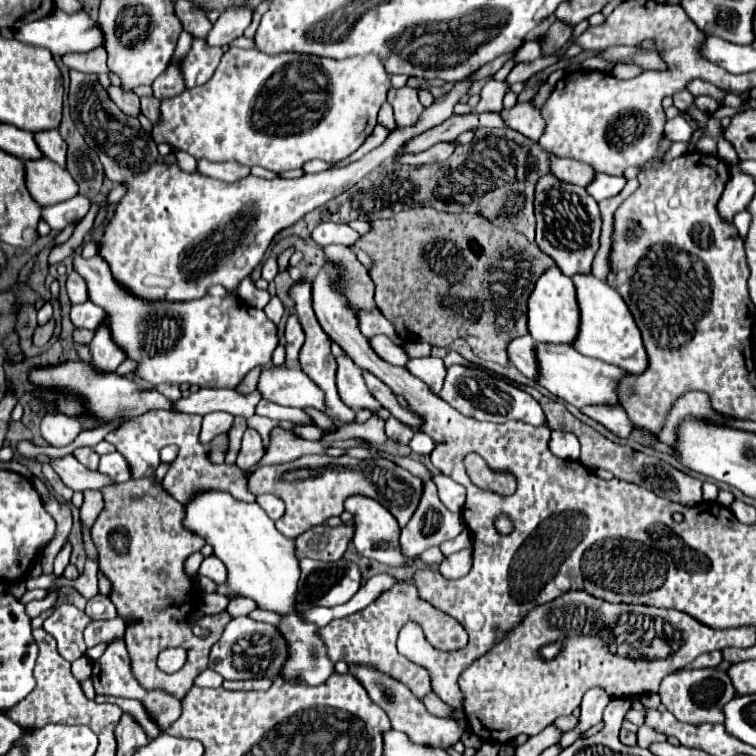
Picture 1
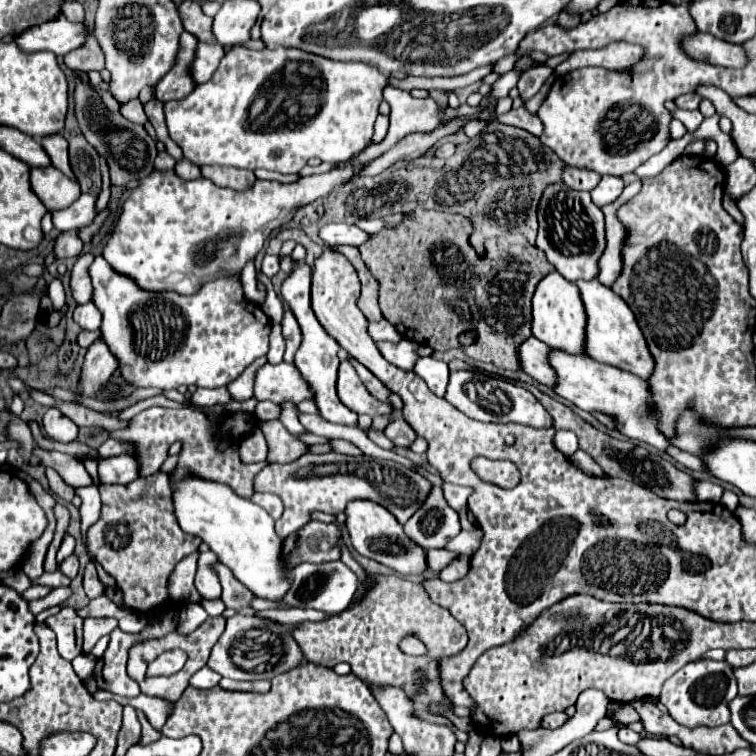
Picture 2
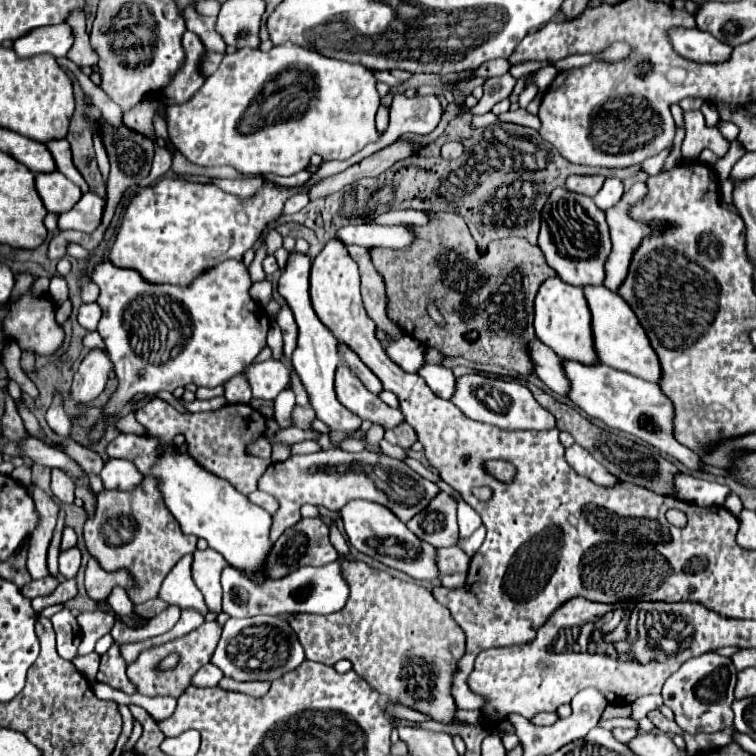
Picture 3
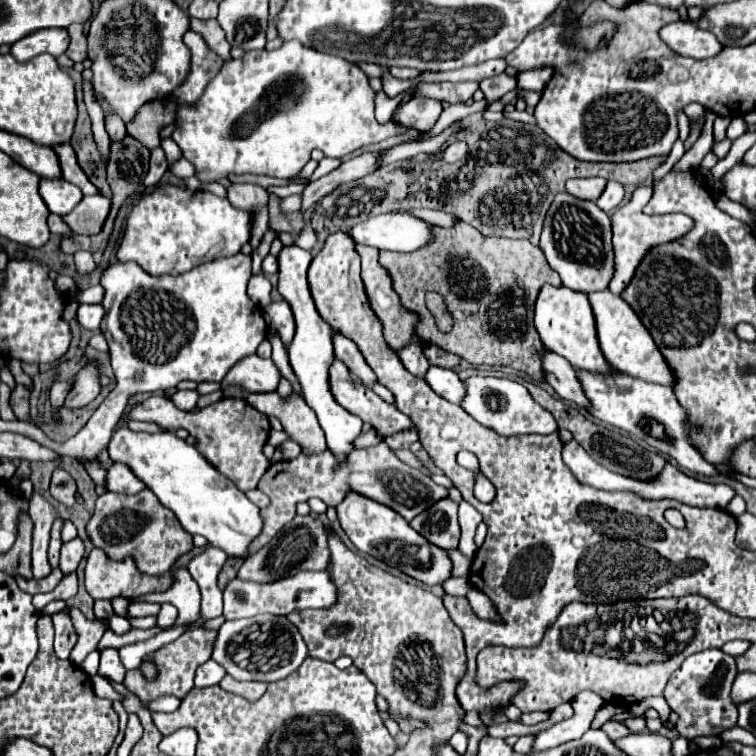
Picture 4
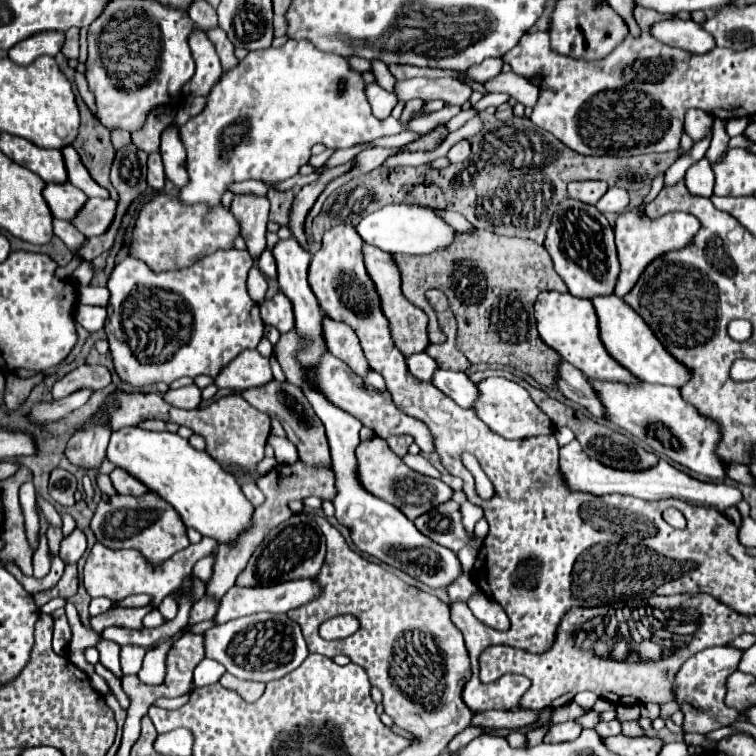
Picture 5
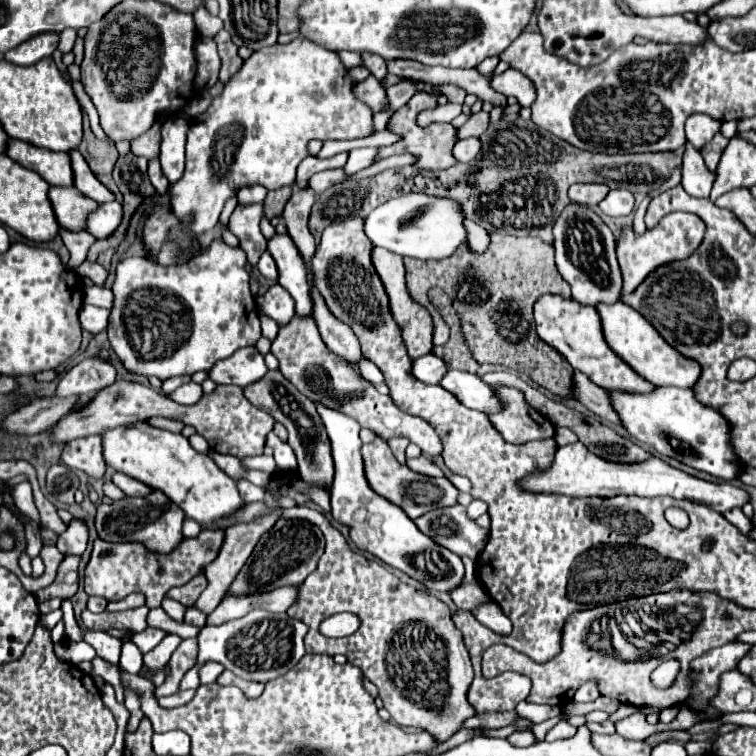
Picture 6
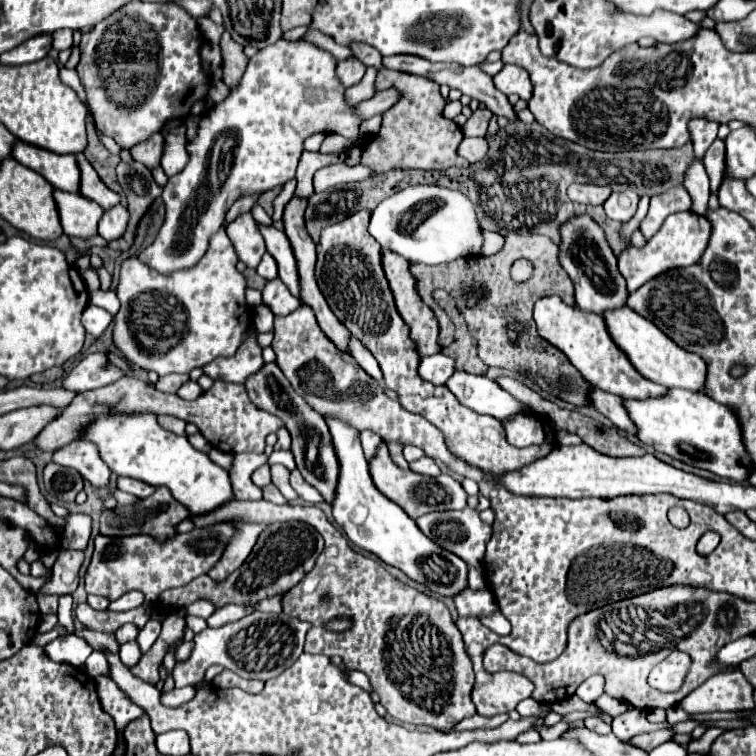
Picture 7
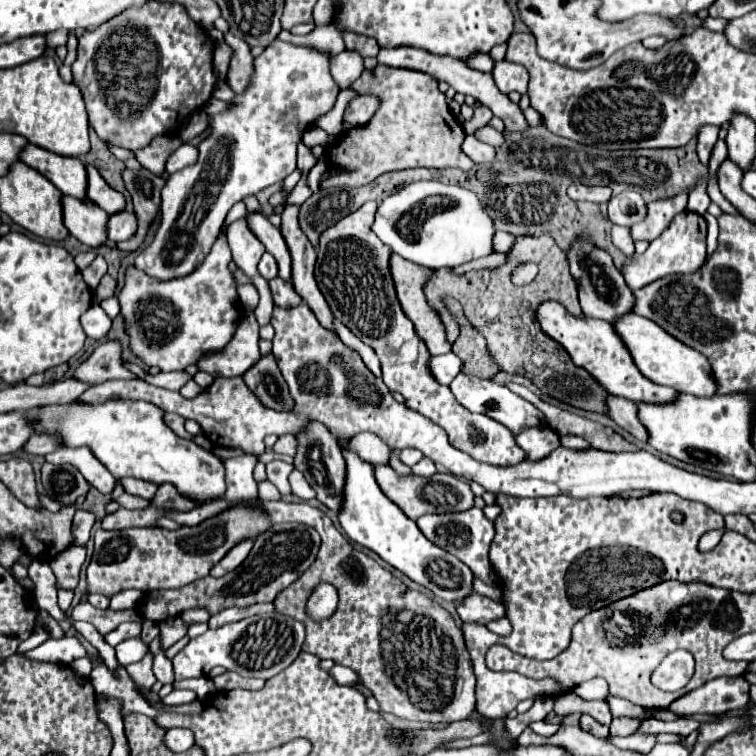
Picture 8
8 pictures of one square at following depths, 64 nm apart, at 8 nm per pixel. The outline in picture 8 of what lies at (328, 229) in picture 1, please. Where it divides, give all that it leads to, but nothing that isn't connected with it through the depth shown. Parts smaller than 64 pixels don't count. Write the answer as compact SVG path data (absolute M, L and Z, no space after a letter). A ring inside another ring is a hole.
M438 180L408 184L384 198L378 206L372 230L394 254L432 270L462 266L496 252L492 242L496 224L488 206L482 204L472 190Z

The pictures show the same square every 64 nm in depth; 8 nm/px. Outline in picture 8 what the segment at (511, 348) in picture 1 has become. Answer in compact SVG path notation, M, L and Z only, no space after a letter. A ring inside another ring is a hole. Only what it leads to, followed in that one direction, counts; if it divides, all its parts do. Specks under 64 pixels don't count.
M608 396L610 418L624 430L628 430L634 438L646 442L646 428L638 422L638 404L620 396Z

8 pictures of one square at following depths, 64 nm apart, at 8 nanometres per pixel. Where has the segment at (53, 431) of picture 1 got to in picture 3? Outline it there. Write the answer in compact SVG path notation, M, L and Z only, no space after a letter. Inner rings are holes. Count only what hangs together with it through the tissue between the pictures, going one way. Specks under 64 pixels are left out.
M60 392L54 394L54 400L52 400L52 404L50 404L48 412L46 412L46 422L48 422L48 426L50 426L56 434L60 434L60 436L70 434L72 422L70 422L70 418L68 418L68 414L64 412Z

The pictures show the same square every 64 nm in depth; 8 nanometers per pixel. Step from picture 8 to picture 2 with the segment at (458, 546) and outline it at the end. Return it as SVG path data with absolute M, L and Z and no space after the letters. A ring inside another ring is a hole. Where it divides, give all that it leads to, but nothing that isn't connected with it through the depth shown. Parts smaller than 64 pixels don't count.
M415 467L414 471L420 472L428 479L434 488L424 502L422 510L418 510L406 524L404 532L422 548L444 548L458 532L460 532L460 522L458 522L458 512L452 510L442 494L443 480L438 474L432 474L423 467Z

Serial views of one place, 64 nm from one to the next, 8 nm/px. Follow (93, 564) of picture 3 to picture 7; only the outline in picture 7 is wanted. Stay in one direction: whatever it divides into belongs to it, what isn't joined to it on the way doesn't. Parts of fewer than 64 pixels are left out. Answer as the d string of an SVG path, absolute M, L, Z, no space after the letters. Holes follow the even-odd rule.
M216 522L216 524L204 526L204 528L194 528L186 534L174 534L174 538L166 538L162 542L158 542L158 538L150 538L150 534L134 534L134 536L122 536L122 538L110 538L110 536L98 534L94 538L96 548L92 554L92 562L86 572L86 592L104 596L108 600L116 600L130 590L140 590L140 592L144 592L146 602L152 604L160 592L178 588L178 586L186 586L194 578L208 574L208 570L218 562L218 558L226 550L226 544L234 534L234 526L236 526L236 522Z

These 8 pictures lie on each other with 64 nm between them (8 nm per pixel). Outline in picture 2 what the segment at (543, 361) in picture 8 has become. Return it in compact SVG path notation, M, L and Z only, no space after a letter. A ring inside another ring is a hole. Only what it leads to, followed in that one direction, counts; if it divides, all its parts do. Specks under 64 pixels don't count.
M416 208L412 212L412 218L410 220L404 220L400 226L396 228L390 228L390 230L382 230L378 234L374 234L366 244L360 246L360 252L362 252L362 258L366 262L366 266L370 268L370 272L374 274L374 278L380 282L380 308L382 308L382 314L388 322L394 324L394 328L400 332L402 338L410 338L414 342L420 342L420 344L428 344L432 350L452 350L452 348L460 348L468 358L472 360L480 360L480 362L490 362L498 368L506 368L506 370L520 370L518 366L518 342L524 342L526 338L532 336L532 328L530 328L530 310L532 310L532 294L538 286L538 282L550 274L554 270L554 266L550 266L550 262L546 262L546 256L542 254L542 250L538 250L536 246L532 246L524 236L520 234L508 234L504 238L496 238L496 240L490 240L486 242L486 254L484 256L478 256L476 250L472 248L472 244L468 242L470 238L470 222L468 218L460 216L460 214L446 214L446 212L436 212L436 210L424 210L424 208ZM466 330L476 330L478 338L472 346L462 346L458 342L458 336Z

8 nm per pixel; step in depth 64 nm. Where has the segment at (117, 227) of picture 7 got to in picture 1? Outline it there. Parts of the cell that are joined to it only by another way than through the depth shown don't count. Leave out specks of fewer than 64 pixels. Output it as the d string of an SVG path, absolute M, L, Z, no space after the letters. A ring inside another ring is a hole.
M74 196L66 202L48 206L42 210L42 218L50 224L52 230L64 230L66 226L82 220L90 210L90 198Z

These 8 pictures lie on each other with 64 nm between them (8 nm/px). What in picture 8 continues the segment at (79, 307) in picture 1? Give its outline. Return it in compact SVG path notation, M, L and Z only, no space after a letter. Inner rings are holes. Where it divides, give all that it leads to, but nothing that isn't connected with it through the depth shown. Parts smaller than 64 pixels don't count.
M92 304L90 310L82 316L82 328L88 338L94 338L94 340L104 338L108 334L110 326L112 326L112 320L98 304Z

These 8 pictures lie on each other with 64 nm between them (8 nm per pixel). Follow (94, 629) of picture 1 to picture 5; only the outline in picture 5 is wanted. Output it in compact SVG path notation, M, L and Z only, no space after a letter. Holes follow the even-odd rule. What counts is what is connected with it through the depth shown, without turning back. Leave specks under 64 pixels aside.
M70 602L66 604L66 618L68 618L70 630L72 630L70 660L72 660L80 670L84 670L84 672L90 676L90 674L94 674L94 666L84 658L84 648L94 646L94 642L98 640L98 634L96 634L92 628L88 628L88 626L84 626L84 624L80 622L78 612L76 612L76 608L74 608Z

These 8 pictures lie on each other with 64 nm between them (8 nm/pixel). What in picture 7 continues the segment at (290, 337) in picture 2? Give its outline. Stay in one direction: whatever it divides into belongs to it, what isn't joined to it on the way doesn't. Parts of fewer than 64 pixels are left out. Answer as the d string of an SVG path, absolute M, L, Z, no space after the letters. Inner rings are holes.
M274 278L274 280L266 282L266 286L262 290L262 302L268 304L270 310L278 316L290 314L302 304L298 298L294 298L290 294L290 290L286 290L286 284L280 278Z

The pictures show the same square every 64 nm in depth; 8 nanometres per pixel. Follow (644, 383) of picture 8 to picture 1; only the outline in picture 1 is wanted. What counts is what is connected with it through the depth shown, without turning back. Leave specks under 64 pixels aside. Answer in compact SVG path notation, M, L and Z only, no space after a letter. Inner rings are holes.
M556 266L548 268L536 282L534 292L528 300L528 332L536 342L550 344L574 344L578 336L578 300L574 294L574 284Z

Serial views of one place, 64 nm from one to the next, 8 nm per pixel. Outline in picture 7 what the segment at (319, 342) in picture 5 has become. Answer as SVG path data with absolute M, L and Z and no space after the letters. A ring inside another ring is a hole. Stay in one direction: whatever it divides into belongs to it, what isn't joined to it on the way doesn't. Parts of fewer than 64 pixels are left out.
M258 224L260 234L266 242L268 252L274 256L276 264L278 264L278 276L280 280L288 286L288 290L300 298L298 294L298 274L296 274L296 258L292 254L290 242L286 238L286 234L282 230L276 230L274 226L264 226Z

